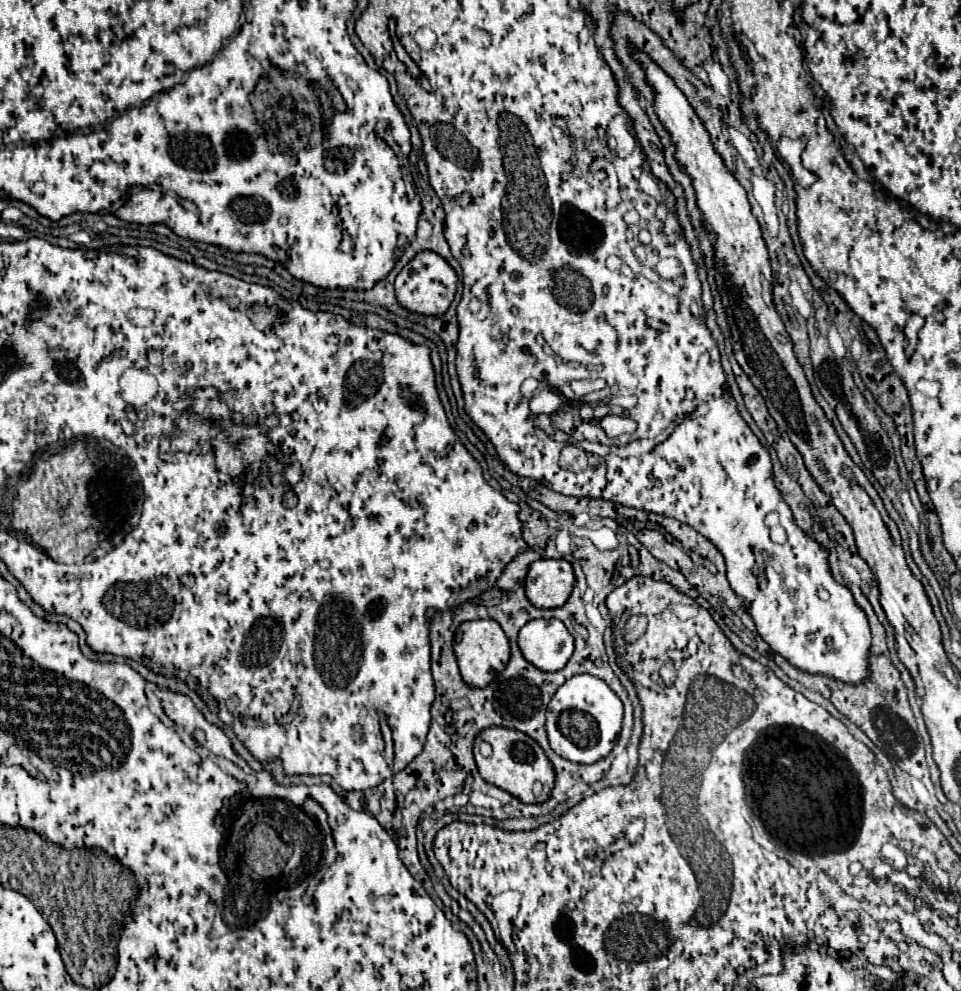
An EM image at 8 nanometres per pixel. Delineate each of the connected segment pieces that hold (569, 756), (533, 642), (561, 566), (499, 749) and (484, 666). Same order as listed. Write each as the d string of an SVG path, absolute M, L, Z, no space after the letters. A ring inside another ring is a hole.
M579 674L567 680L551 698L545 716L545 730L555 754L577 764L593 764L605 758L617 744L621 732L623 704L617 694L591 674Z
M557 618L531 620L519 630L519 648L535 668L557 672L573 654L573 636Z
M537 560L529 566L525 594L535 608L559 608L567 602L573 584L575 574L567 560Z
M491 726L491 728L485 728L483 732L479 732L479 736L475 738L475 744L473 744L473 754L475 754L475 762L477 762L477 768L479 768L479 774L485 782L517 796L519 800L523 800L525 804L535 804L535 802L545 802L549 798L549 792L553 788L553 782L555 782L555 772L553 772L553 766L551 762L547 760L545 752L541 750L541 746L529 738L527 734L519 732L519 730L511 730L511 728L503 728L503 726ZM481 742L489 742L491 748L493 748L493 754L489 758L481 756L479 752L479 744ZM535 780L539 780L543 784L543 792L535 798Z
M471 620L463 622L453 638L453 650L459 662L463 680L469 686L485 688L509 662L509 640L503 628L495 620Z

